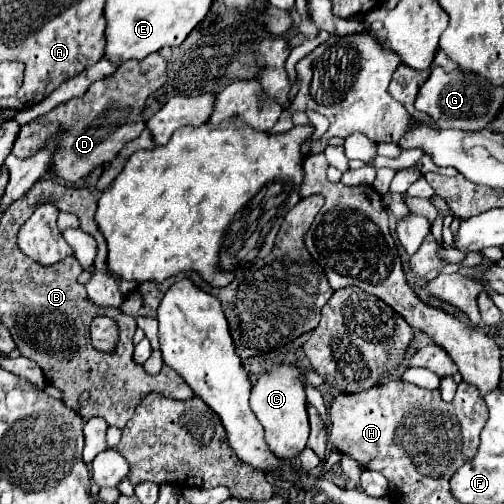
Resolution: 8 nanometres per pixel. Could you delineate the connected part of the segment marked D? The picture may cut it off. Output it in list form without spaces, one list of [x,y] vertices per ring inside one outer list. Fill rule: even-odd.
[[[156,52],[148,58],[136,62],[124,62],[116,74],[94,82],[88,92],[80,98],[72,98],[66,104],[56,106],[48,114],[24,124],[16,138],[12,152],[18,158],[28,158],[34,154],[46,140],[54,138],[56,130],[64,130],[60,150],[56,150],[52,160],[52,170],[70,182],[76,182],[92,172],[92,166],[108,164],[116,158],[122,146],[140,136],[144,130],[144,120],[140,110],[144,108],[146,98],[156,92],[166,82],[166,60]]]

